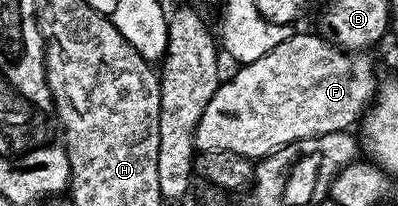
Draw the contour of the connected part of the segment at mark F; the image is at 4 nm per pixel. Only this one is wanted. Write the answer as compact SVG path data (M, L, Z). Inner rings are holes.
M294 32L292 37L285 42L280 43L269 53L263 55L262 58L255 59L249 64L242 64L237 70L238 73L233 78L222 80L221 85L215 91L215 95L211 99L211 103L207 103L207 107L203 111L203 119L199 119L197 124L197 135L195 145L198 150L214 149L215 151L235 151L239 155L250 159L260 159L274 153L276 149L281 149L285 145L290 145L296 141L302 141L308 137L318 137L319 135L327 135L328 133L344 133L352 130L353 124L362 120L363 114L368 110L372 100L377 96L377 87L379 84L379 76L377 77L377 69L373 66L373 61L369 58L368 52L351 53L340 49L333 42L325 40L324 36L313 33Z

